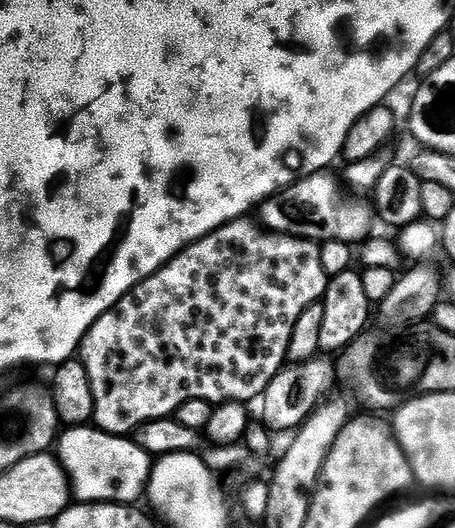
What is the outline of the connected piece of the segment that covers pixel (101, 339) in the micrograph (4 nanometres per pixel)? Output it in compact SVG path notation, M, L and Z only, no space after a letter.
M252 218L229 220L218 230L183 248L173 260L168 261L152 276L146 277L109 312L102 314L102 318L98 318L92 329L84 335L84 343L78 349L78 356L86 366L86 374L90 378L90 390L94 394L92 415L95 427L102 432L110 433L111 436L128 436L143 428L149 420L175 417L182 402L209 400L214 406L219 406L229 402L249 402L248 400L254 399L255 396L256 399L263 397L266 386L270 386L272 379L278 375L281 368L285 367L288 349L293 345L292 335L298 318L302 318L302 314L311 304L323 301L329 279L322 266L322 254L317 241L299 240L296 236L271 233Z

